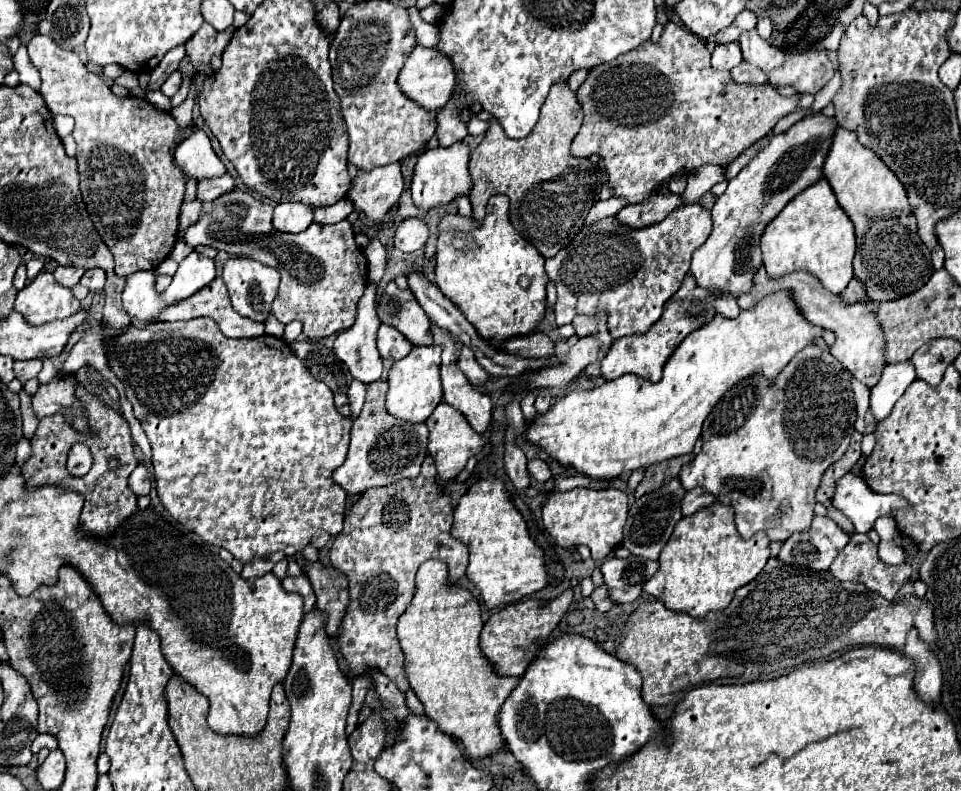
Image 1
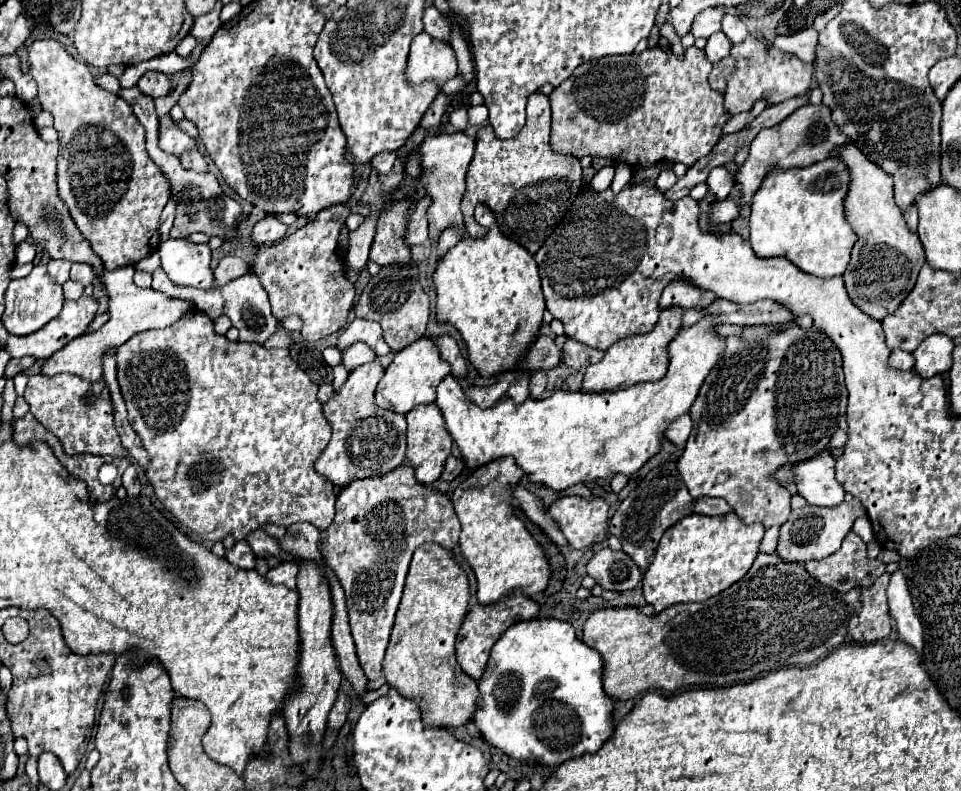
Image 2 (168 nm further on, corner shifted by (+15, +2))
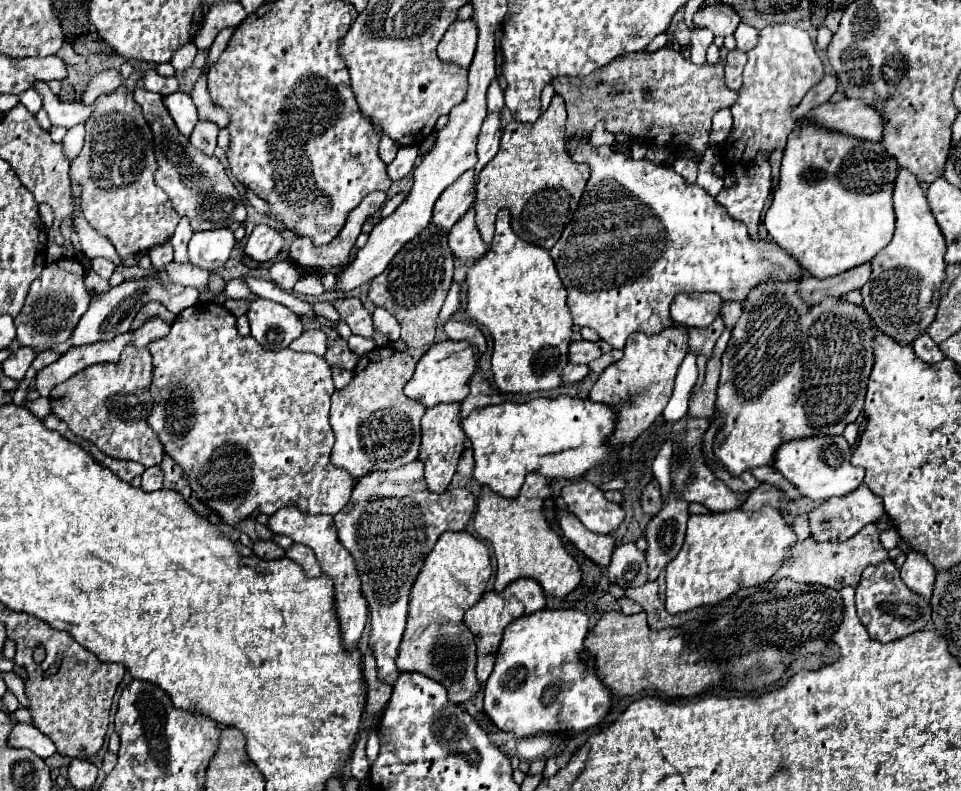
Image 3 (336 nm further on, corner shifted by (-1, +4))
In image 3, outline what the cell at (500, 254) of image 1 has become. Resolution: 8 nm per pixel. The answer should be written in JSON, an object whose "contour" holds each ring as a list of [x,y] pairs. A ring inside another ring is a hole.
{"contour":[[[500,209],[496,217],[496,239],[484,257],[476,259],[466,271],[468,303],[466,315],[484,325],[494,339],[492,373],[494,383],[504,393],[550,391],[560,385],[560,373],[568,363],[568,343],[572,341],[572,317],[566,305],[566,289],[556,273],[546,249],[522,241],[510,227],[510,211]]]}

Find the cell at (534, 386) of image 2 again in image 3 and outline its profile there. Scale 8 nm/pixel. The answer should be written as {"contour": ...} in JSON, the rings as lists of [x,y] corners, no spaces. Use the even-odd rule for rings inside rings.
{"contour":[[[568,363],[562,371],[562,383],[576,383],[580,379],[584,379],[590,373],[588,365],[572,365]]]}

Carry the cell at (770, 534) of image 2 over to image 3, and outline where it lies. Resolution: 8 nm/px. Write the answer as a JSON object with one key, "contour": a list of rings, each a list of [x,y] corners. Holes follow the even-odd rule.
{"contour":[[[798,515],[798,517],[794,519],[792,529],[794,529],[794,533],[796,533],[798,541],[806,539],[806,537],[808,537],[808,515]]]}

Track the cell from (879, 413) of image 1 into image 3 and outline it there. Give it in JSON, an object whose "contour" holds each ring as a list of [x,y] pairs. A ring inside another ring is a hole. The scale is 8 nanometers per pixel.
{"contour":[[[920,335],[920,337],[912,343],[912,347],[914,347],[916,357],[918,357],[920,361],[924,361],[924,363],[938,363],[938,361],[944,359],[942,351],[938,349],[938,345],[936,345],[928,335]]]}

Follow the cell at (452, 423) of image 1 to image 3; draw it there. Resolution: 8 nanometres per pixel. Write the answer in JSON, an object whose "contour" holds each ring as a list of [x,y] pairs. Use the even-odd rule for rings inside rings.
{"contour":[[[440,403],[436,407],[426,409],[422,417],[422,445],[420,445],[420,461],[426,465],[426,485],[434,493],[444,493],[456,473],[458,459],[464,451],[464,431],[460,429],[460,403]]]}

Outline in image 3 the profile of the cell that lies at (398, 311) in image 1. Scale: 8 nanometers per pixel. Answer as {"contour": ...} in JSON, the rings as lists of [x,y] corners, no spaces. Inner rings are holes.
{"contour":[[[430,223],[426,231],[422,231],[416,239],[412,239],[392,259],[392,263],[384,269],[384,273],[372,279],[368,291],[370,301],[396,315],[402,327],[402,341],[410,349],[418,349],[434,341],[436,321],[452,283],[452,271],[454,271],[452,249],[448,247],[446,235]]]}

